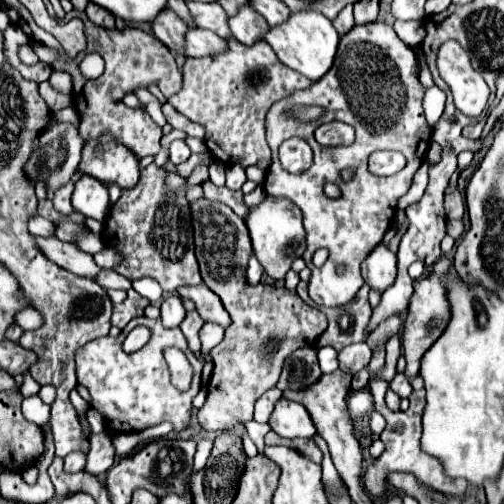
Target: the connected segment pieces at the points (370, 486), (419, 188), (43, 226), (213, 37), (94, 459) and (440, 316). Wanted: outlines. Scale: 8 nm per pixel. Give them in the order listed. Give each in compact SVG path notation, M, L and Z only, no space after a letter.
M382 345L382 347L374 353L372 361L368 363L368 371L371 377L369 386L374 399L374 409L380 411L380 413L384 415L384 419L386 419L386 429L384 429L382 435L380 435L380 439L386 443L386 451L366 469L366 473L364 473L364 485L366 485L366 489L368 489L372 495L384 495L384 493L386 493L386 481L384 481L384 479L386 479L386 475L388 475L390 471L410 471L410 473L414 473L424 485L430 485L432 489L436 489L436 491L440 491L440 493L444 493L444 495L464 497L468 483L466 483L466 481L460 481L460 479L450 479L450 477L446 475L446 471L444 471L444 465L442 465L436 457L424 453L422 447L420 447L420 431L422 431L422 423L420 423L420 421L422 421L424 405L426 405L424 389L414 391L414 393L410 395L410 407L408 407L408 411L394 413L394 411L390 411L390 409L386 407L385 394L389 383L383 379L373 379L376 373L380 373L380 371L384 369L384 359L386 359L386 347Z
M424 161L424 163L422 163L422 167L416 171L410 191L408 191L406 195L402 195L402 197L400 197L400 201L398 201L398 209L400 209L400 211L404 211L408 205L412 205L412 203L420 201L420 197L422 197L422 195L424 195L424 191L426 191L426 185L428 185L428 161Z
M32 217L28 229L32 235L38 235L38 237L54 237L54 223L44 217Z
M188 29L184 35L186 57L204 57L218 53L226 47L226 41L208 29Z
M106 433L92 435L90 437L90 453L88 453L88 465L84 471L92 475L106 473L116 461L116 449L112 445L112 437Z
M440 257L440 261L436 261L436 265L434 265L434 275L414 281L414 295L410 299L408 317L404 321L404 333L402 333L402 347L404 347L404 357L406 357L404 373L408 379L414 379L418 375L420 359L424 357L424 353L432 347L432 343L442 335L442 331L448 325L450 309L448 309L448 301L446 301L446 289L442 285L440 277L450 269L450 265L452 265L452 259Z

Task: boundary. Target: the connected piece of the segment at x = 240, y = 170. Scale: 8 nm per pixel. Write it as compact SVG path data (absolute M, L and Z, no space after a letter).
M232 165L226 169L226 187L232 189L232 191L238 191L242 189L242 185L248 181L246 177L246 171L242 165Z

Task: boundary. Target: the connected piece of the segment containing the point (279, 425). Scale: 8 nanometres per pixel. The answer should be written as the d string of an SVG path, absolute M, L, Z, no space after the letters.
M280 399L272 411L272 417L268 421L272 431L276 431L280 437L296 439L296 437L312 437L316 433L316 427L304 409L304 405L288 399Z

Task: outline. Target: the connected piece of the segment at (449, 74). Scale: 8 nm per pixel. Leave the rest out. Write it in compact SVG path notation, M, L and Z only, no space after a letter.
M446 41L438 49L436 63L440 77L452 91L454 105L466 117L480 117L486 111L490 89L482 75L470 65L468 53L456 41Z

